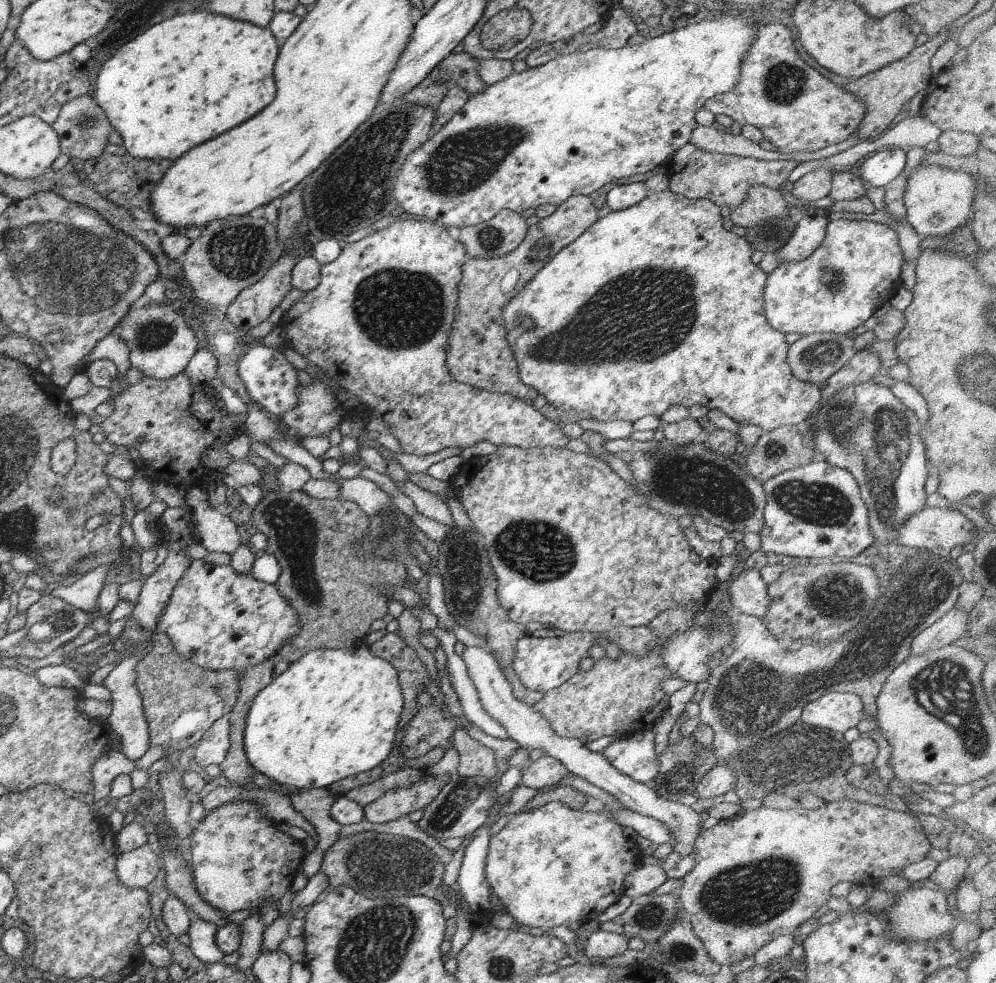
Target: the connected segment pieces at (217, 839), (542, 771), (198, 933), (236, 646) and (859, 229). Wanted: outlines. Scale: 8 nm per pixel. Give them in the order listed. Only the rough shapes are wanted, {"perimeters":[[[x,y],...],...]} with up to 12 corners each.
{"perimeters":[[[235,800],[194,825],[190,864],[218,912],[276,902],[302,842]],[[534,756],[521,784],[534,790],[559,786],[569,775],[566,764]],[[190,910],[190,950],[203,962],[220,962],[225,952],[217,924]],[[194,559],[155,626],[211,671],[296,639],[275,583]],[[828,219],[779,263],[765,316],[784,334],[846,334],[902,286],[890,226]]]}

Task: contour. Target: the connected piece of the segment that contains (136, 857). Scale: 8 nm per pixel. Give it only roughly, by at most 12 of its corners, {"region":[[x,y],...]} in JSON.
{"region":[[151,839],[118,853],[119,881],[145,889],[162,866]]}

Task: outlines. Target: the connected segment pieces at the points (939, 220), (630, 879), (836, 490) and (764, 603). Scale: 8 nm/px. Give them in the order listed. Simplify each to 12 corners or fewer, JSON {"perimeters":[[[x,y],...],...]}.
{"perimeters":[[[918,162],[905,219],[946,238],[972,219],[977,177]],[[639,864],[625,878],[632,899],[660,888],[668,878],[660,865]],[[815,457],[762,483],[761,549],[860,560],[859,482]],[[758,569],[730,581],[734,606],[763,616],[770,595]]]}

